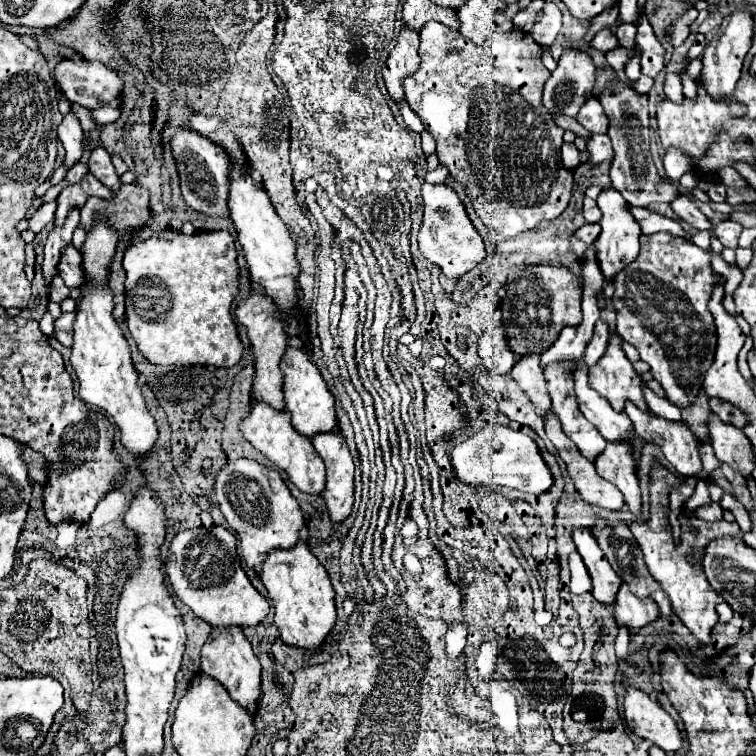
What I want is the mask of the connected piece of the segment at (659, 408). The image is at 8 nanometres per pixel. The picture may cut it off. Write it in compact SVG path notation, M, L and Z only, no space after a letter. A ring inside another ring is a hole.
M644 380L641 382L641 389L643 391L648 407L654 414L662 416L662 418L666 418L667 420L682 420L681 410L670 403L667 399L656 396L656 394L654 394L647 387L646 381Z

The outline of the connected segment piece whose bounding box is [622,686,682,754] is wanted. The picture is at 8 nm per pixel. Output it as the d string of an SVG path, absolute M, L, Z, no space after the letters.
M626 686L624 722L640 738L648 738L668 754L682 746L682 734L672 716L636 686Z

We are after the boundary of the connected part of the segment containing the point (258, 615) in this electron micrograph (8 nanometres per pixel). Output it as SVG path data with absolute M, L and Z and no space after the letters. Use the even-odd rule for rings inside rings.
M200 526L178 532L172 538L168 552L164 570L174 594L210 626L256 626L268 614L270 606L242 570L236 554L236 538L226 528Z

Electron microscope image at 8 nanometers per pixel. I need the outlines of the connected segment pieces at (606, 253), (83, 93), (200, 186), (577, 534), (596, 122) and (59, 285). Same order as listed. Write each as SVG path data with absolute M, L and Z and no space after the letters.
M608 186L608 188L602 188L600 196L598 196L598 208L602 212L602 220L600 220L600 226L602 226L602 232L600 236L596 238L596 250L598 250L598 264L602 268L602 274L606 280L612 280L612 276L616 272L620 272L620 268L624 268L626 264L634 262L638 252L640 252L640 226L636 222L636 218L632 216L632 212L628 210L628 202L622 200L620 192L616 192L616 188Z
M62 60L52 74L64 96L84 108L110 104L120 96L124 84L116 72L88 60Z
M180 128L176 134L170 138L170 148L172 156L176 160L178 176L180 176L180 190L190 208L196 212L204 212L208 216L228 216L228 154L210 138L188 130Z
M574 528L572 540L590 572L594 598L602 604L612 604L622 580L620 576L616 576L616 572L612 572L612 566L608 564L604 552L598 548L594 534L590 532L590 528Z
M590 98L578 112L576 120L588 130L588 132L598 132L598 134L606 134L610 124L608 124L608 116L604 116L602 106L598 104L596 98Z
M54 276L52 284L50 284L50 302L62 302L64 298L68 298L68 288L64 284L64 280L60 280L60 276Z

